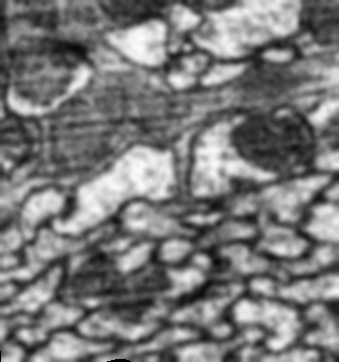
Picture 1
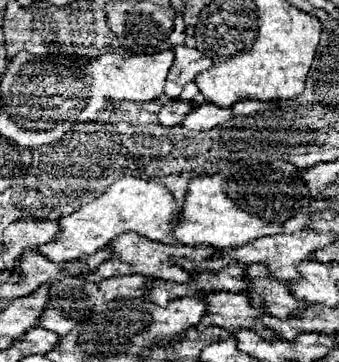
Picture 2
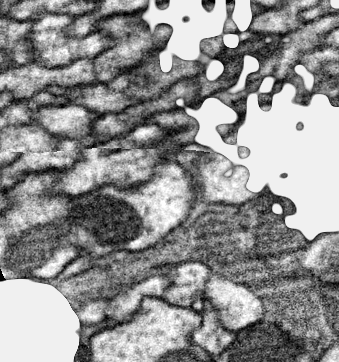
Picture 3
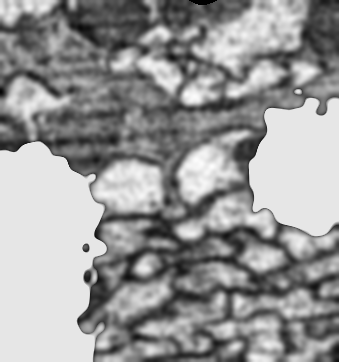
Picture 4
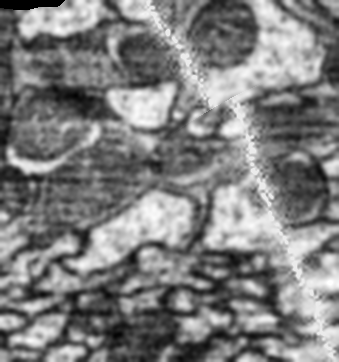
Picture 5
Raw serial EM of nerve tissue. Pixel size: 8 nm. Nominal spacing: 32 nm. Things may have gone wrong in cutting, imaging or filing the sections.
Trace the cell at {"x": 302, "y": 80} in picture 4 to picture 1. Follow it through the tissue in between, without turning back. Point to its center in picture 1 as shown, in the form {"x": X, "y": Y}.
{"x": 277, "y": 55}

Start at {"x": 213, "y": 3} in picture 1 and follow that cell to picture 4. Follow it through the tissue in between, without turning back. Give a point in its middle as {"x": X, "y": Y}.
{"x": 253, "y": 3}

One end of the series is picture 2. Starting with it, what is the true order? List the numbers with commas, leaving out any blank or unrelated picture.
2, 5, 1, 3, 4

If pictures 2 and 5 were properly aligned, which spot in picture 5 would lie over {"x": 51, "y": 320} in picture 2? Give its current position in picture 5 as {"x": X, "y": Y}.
{"x": 82, "y": 332}

